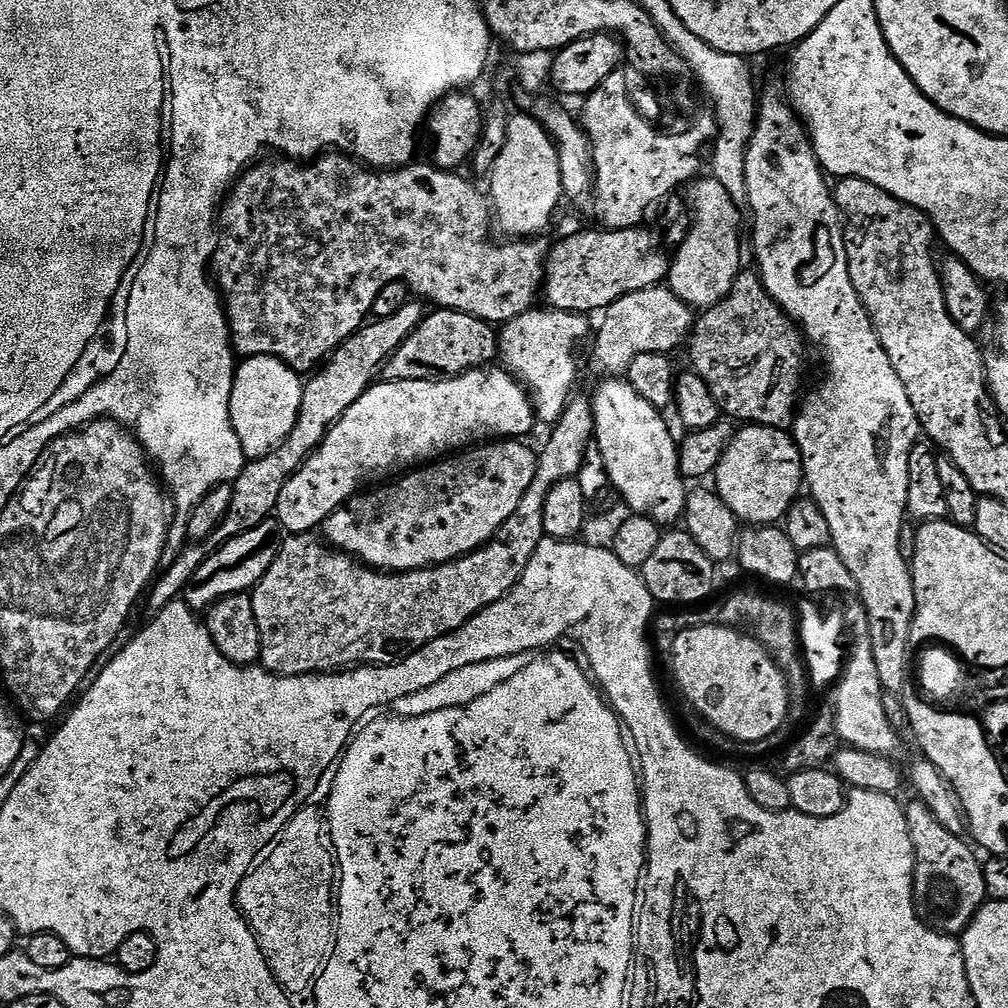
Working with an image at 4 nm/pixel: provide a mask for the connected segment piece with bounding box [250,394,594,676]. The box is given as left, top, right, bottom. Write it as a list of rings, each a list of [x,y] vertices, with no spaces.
[[[573,395],[549,432],[552,433],[544,449],[538,452],[534,482],[530,482],[530,490],[522,494],[518,510],[502,522],[491,540],[479,550],[459,556],[448,564],[436,564],[433,568],[419,568],[414,572],[381,572],[361,564],[347,552],[329,546],[323,539],[315,540],[315,535],[289,535],[280,545],[278,558],[270,562],[270,570],[262,574],[250,593],[254,618],[258,618],[259,663],[264,671],[273,672],[275,676],[315,676],[351,670],[357,666],[399,664],[430,642],[458,631],[463,624],[470,622],[470,618],[498,602],[520,581],[526,566],[530,566],[530,558],[534,558],[534,550],[538,550],[540,543],[546,539],[542,526],[546,494],[558,486],[558,482],[571,480],[580,473],[586,450],[594,440],[591,399],[587,395]]]

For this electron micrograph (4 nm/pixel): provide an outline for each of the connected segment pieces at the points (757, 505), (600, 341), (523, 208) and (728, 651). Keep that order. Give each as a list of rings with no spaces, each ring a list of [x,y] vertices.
[[[750,424],[733,435],[724,456],[718,462],[714,473],[714,491],[717,496],[730,506],[737,521],[748,523],[748,526],[776,526],[783,521],[790,506],[801,495],[804,484],[804,463],[795,440],[787,431],[778,428],[764,428],[760,424]]]
[[[667,286],[647,288],[634,294],[619,296],[613,304],[603,309],[603,316],[604,321],[596,332],[596,364],[608,378],[623,377],[630,362],[634,362],[638,354],[672,354],[680,343],[683,345],[689,339],[694,327],[693,309],[676,297]]]
[[[531,114],[513,115],[506,130],[506,144],[502,154],[490,173],[492,192],[490,191],[490,207],[494,213],[495,223],[505,232],[508,238],[536,238],[552,220],[556,207],[562,204],[562,174],[558,170],[558,150],[550,135]]]
[[[713,622],[713,624],[700,624],[697,628],[688,628],[677,631],[674,639],[676,641],[672,644],[672,672],[676,675],[676,684],[684,691],[684,696],[721,732],[724,736],[729,736],[732,740],[741,740],[741,745],[747,745],[758,742],[760,739],[769,738],[774,734],[776,730],[784,723],[787,718],[787,704],[788,704],[788,692],[787,682],[784,680],[784,676],[780,672],[778,666],[772,660],[771,654],[766,648],[761,646],[753,636],[749,633],[741,632],[735,628],[726,628],[719,622]]]

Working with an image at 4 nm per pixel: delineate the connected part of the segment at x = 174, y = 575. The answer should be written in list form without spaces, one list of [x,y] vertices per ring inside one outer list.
[[[423,303],[403,304],[398,310],[394,310],[394,314],[390,314],[390,318],[373,319],[365,323],[363,328],[359,328],[349,340],[344,341],[332,353],[327,363],[311,377],[313,380],[310,382],[308,380],[303,385],[304,393],[297,424],[290,430],[284,444],[278,445],[265,457],[245,463],[242,474],[234,485],[228,516],[220,523],[218,530],[206,543],[185,547],[177,555],[181,556],[169,566],[168,572],[166,568],[159,573],[147,597],[152,610],[165,608],[169,602],[183,593],[194,578],[194,574],[202,566],[204,559],[210,554],[210,549],[215,550],[227,540],[239,536],[241,532],[254,530],[254,526],[269,520],[278,506],[278,494],[282,494],[282,486],[286,486],[290,477],[308,461],[310,454],[323,442],[324,435],[336,425],[338,418],[342,418],[342,414],[346,414],[346,410],[350,410],[350,406],[354,406],[354,402],[358,402],[358,398],[362,398],[362,394],[366,394],[366,390],[372,387],[374,381],[381,375],[384,363],[396,353],[398,346],[402,346],[402,342],[406,342],[406,338],[410,338],[410,334],[423,322],[425,315],[426,308]]]

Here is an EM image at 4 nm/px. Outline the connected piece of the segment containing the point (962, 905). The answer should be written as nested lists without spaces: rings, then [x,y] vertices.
[[[916,798],[913,801],[904,808],[904,817],[910,830],[910,842],[914,842],[916,865],[912,900],[916,903],[916,915],[940,935],[959,937],[986,903],[984,865],[981,857],[972,853],[973,845],[964,836],[950,834],[923,800]]]

